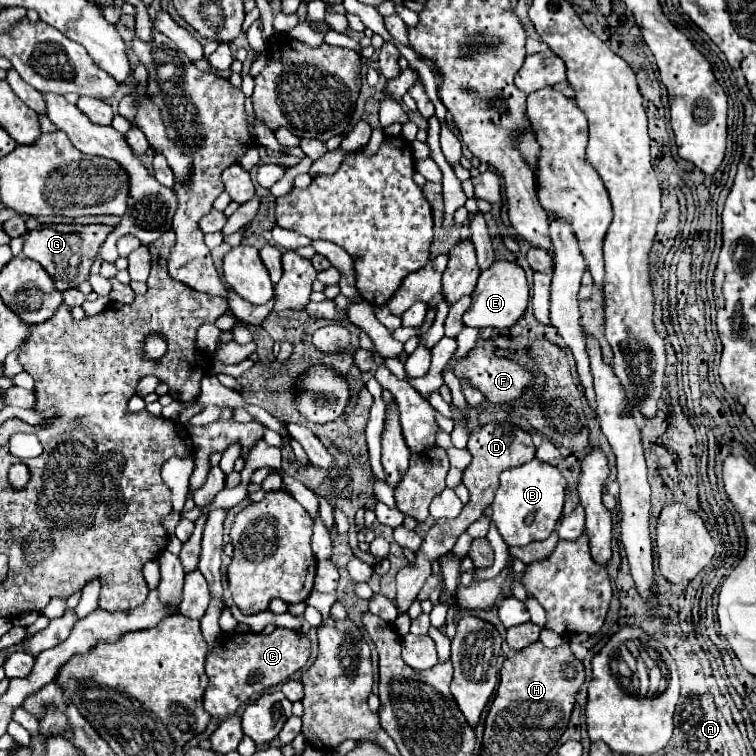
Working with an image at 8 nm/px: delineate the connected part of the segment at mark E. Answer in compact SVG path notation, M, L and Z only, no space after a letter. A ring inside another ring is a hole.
M507 260L495 262L491 268L481 272L471 298L473 298L473 304L463 314L465 326L473 326L473 328L487 328L487 326L509 328L509 326L513 326L523 316L527 302L529 302L529 284L525 278L525 270L515 262L507 262Z

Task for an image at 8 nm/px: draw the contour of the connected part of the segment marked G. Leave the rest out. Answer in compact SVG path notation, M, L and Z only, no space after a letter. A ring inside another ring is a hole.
M41 224L39 228L27 232L23 256L39 262L53 278L55 286L63 292L67 288L77 288L89 278L89 268L95 260L95 254L111 232L113 226L109 224Z

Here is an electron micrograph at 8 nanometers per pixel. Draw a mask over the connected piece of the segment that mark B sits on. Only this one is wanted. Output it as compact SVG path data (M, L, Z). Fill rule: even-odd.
M537 458L519 466L509 468L501 474L501 486L491 504L493 522L507 542L507 546L525 546L535 540L545 540L555 530L555 524L563 512L565 500L565 482L561 472Z

